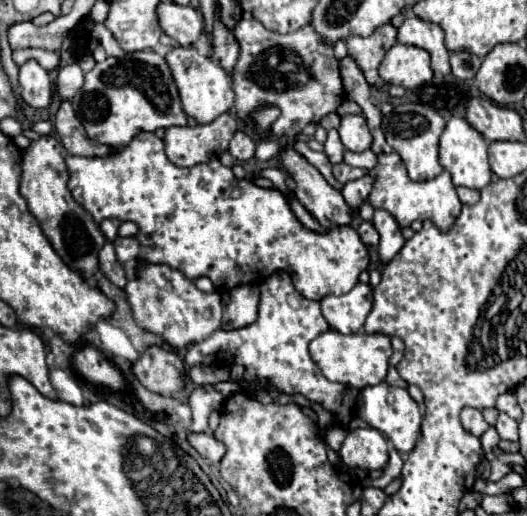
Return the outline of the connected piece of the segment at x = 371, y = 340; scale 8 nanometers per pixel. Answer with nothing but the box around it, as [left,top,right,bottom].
[309,330,393,390]

